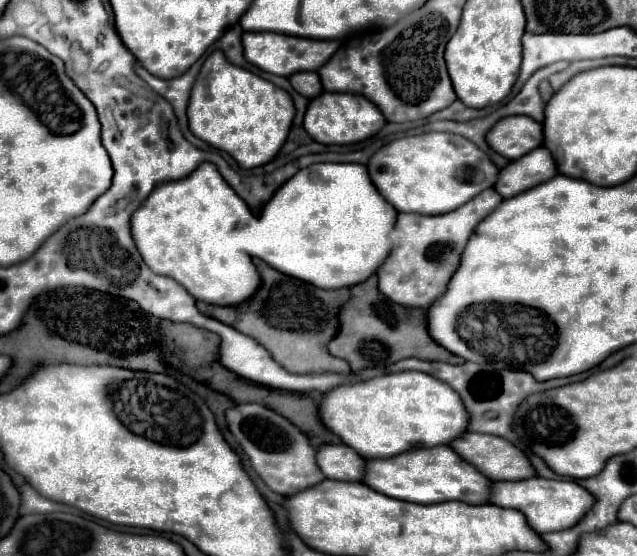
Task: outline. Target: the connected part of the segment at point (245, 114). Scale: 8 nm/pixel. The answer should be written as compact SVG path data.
M214 50L206 58L206 62L196 78L196 86L192 88L192 102L188 104L188 120L190 120L192 134L214 148L228 152L244 170L262 166L278 154L278 150L286 142L294 114L296 114L296 108L286 90L252 74L250 70L244 70L244 68L230 70L230 62L226 60L226 56L220 50Z

